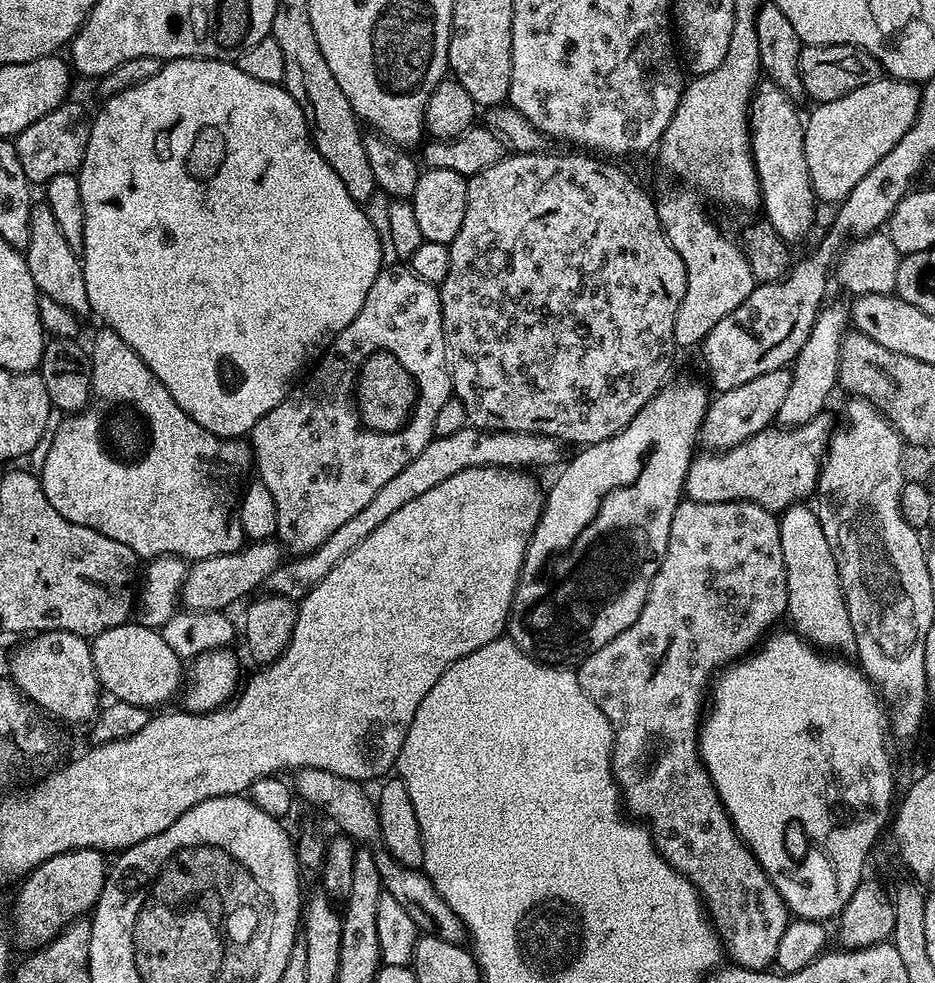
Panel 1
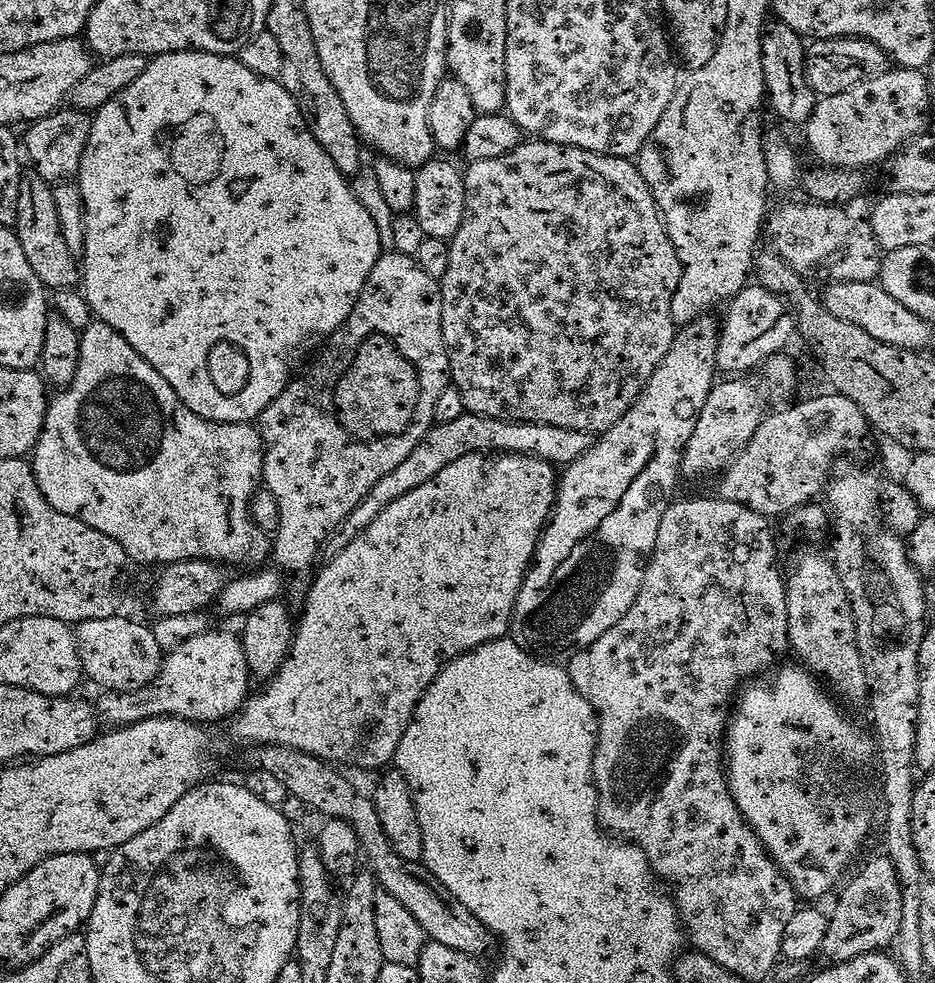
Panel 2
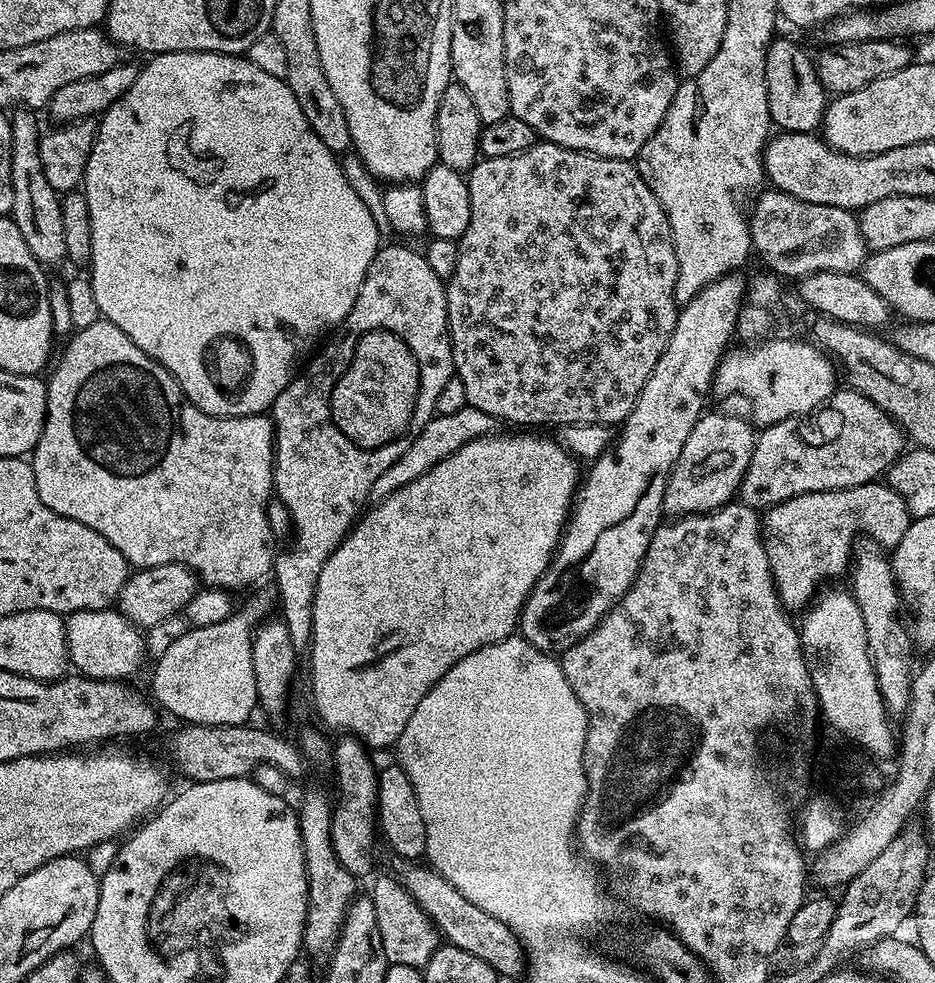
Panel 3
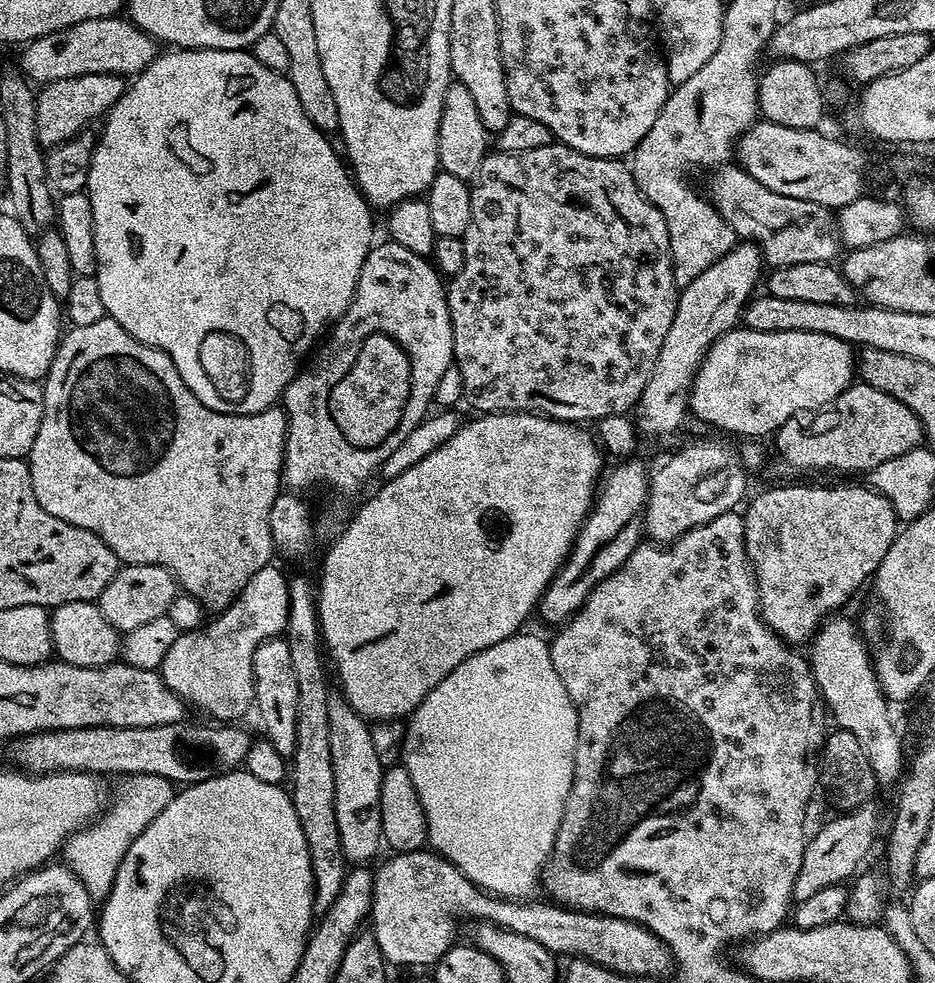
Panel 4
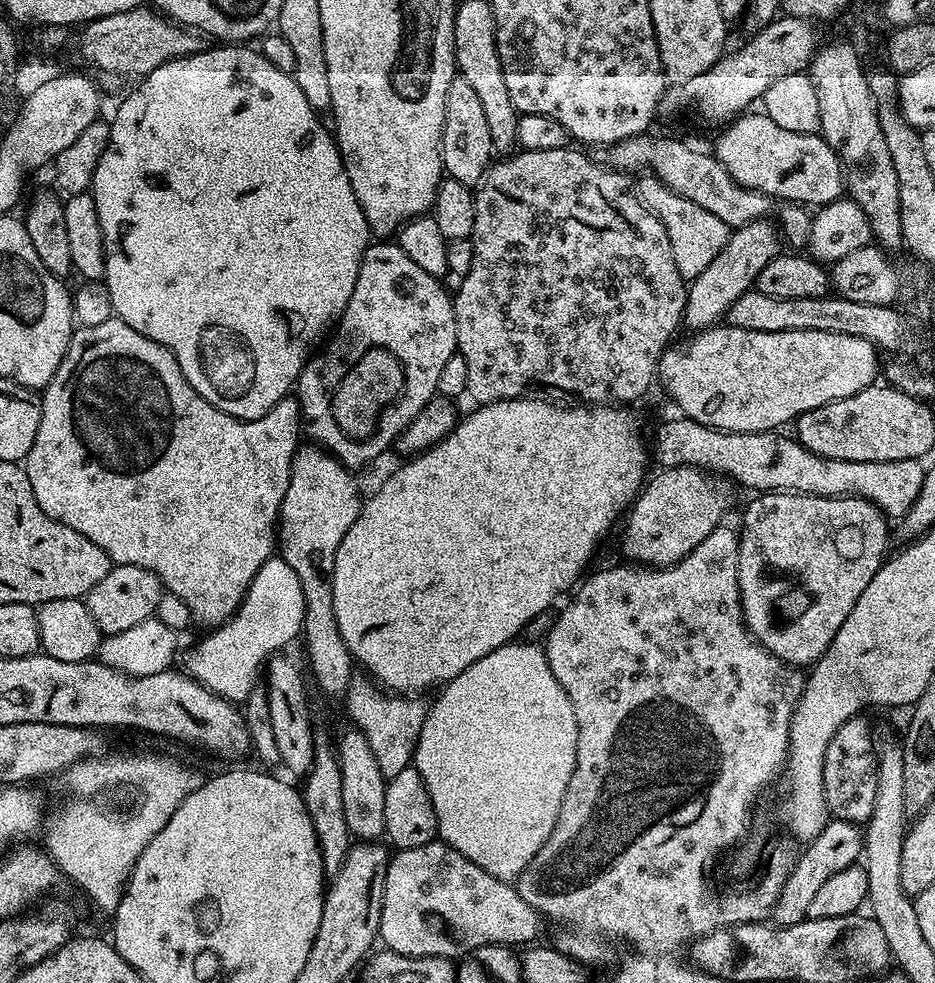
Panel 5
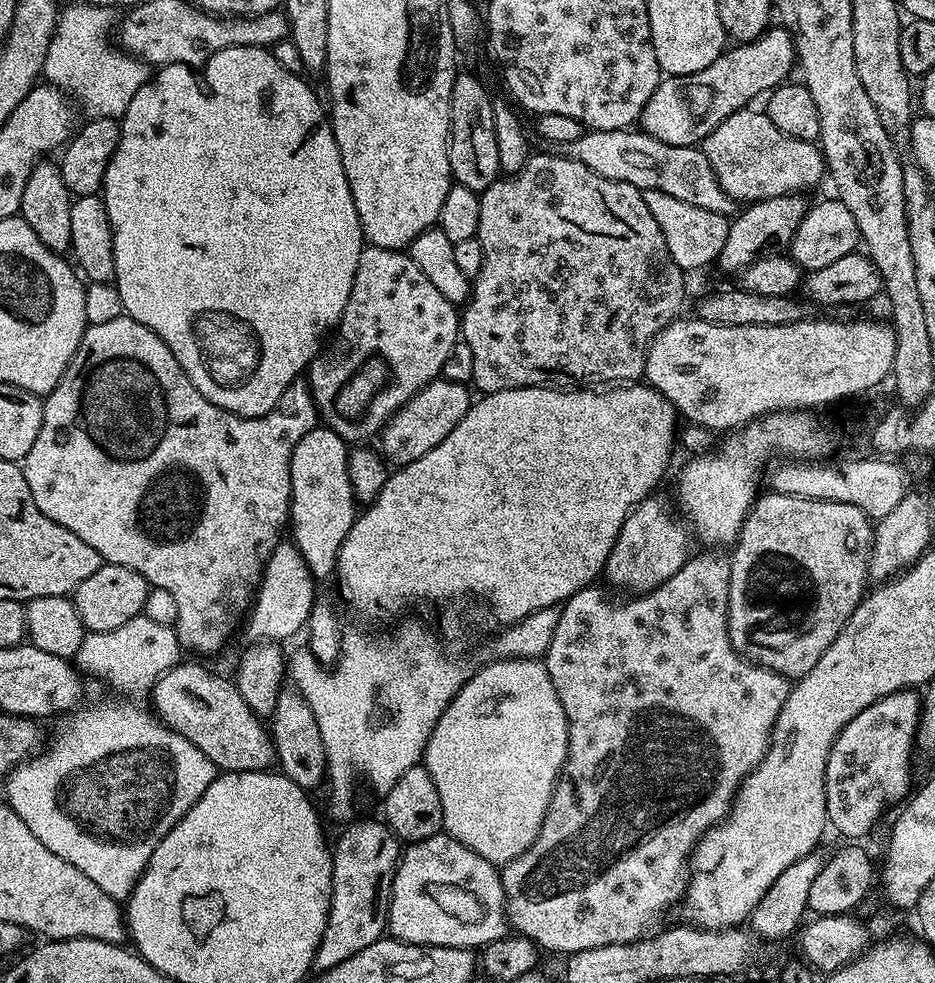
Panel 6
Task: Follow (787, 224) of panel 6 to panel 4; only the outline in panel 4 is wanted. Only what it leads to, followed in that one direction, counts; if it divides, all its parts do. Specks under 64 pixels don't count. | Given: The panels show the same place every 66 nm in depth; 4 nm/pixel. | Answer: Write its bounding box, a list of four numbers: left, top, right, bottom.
[638,242,765,436]

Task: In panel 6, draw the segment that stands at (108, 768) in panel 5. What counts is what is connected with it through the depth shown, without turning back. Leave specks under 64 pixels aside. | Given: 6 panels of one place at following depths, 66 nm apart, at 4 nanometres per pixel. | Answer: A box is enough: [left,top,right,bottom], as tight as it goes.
[6,704,218,902]

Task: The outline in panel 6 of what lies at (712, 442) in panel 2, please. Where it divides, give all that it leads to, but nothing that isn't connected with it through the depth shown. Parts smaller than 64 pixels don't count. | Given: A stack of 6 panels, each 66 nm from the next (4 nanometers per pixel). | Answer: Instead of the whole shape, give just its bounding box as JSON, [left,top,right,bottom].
[602,494,689,594]

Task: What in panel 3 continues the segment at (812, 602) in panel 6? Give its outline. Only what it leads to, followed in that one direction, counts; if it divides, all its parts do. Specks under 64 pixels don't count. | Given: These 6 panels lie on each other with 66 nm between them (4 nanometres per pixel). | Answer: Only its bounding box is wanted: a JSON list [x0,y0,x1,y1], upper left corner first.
[762,482,913,610]

